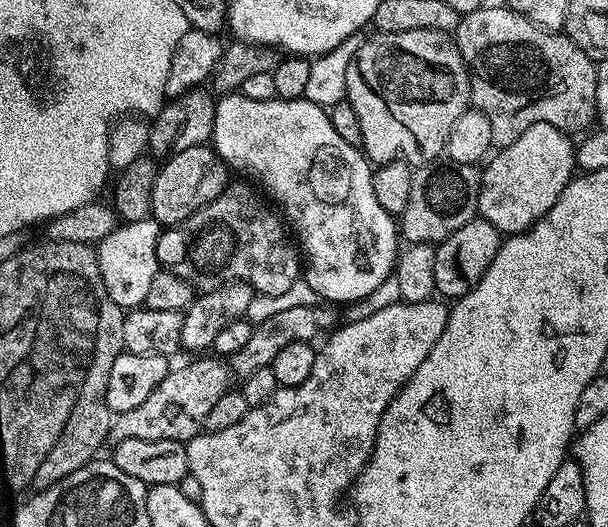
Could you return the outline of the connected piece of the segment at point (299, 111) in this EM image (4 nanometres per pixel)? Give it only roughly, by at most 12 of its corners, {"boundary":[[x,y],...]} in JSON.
{"boundary":[[218,97],[211,145],[301,234],[304,285],[375,292],[399,226],[304,97]]}

